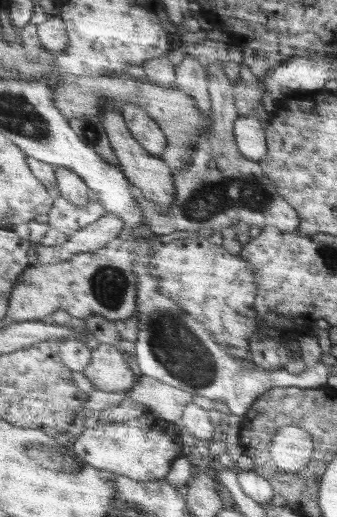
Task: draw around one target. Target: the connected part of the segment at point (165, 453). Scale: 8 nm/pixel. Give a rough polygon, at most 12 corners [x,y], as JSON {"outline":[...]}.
{"outline":[[153,412],[86,429],[71,450],[144,482],[184,456],[179,430]]}

